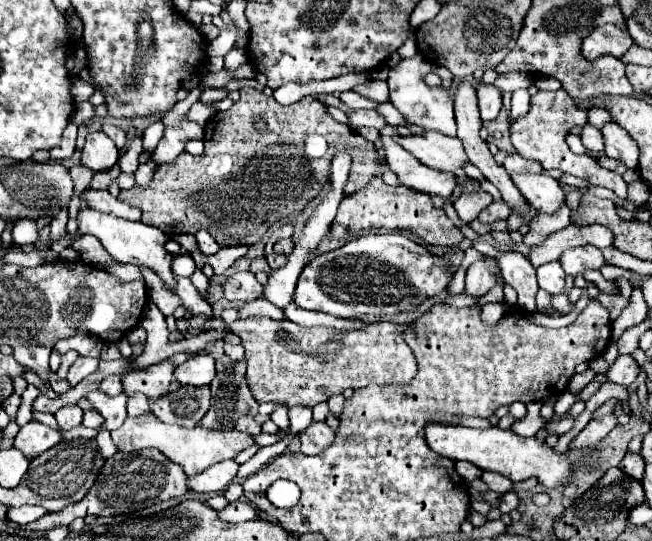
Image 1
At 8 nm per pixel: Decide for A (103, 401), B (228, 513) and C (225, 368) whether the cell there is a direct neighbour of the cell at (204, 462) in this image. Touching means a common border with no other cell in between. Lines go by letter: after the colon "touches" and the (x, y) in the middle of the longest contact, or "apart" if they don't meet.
A: touches (120, 426)
B: apart
C: touches (214, 429)

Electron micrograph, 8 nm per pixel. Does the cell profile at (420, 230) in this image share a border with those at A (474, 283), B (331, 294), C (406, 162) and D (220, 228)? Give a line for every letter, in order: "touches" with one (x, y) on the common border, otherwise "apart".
A: apart
B: touches (373, 233)
C: touches (453, 222)
D: touches (362, 187)

